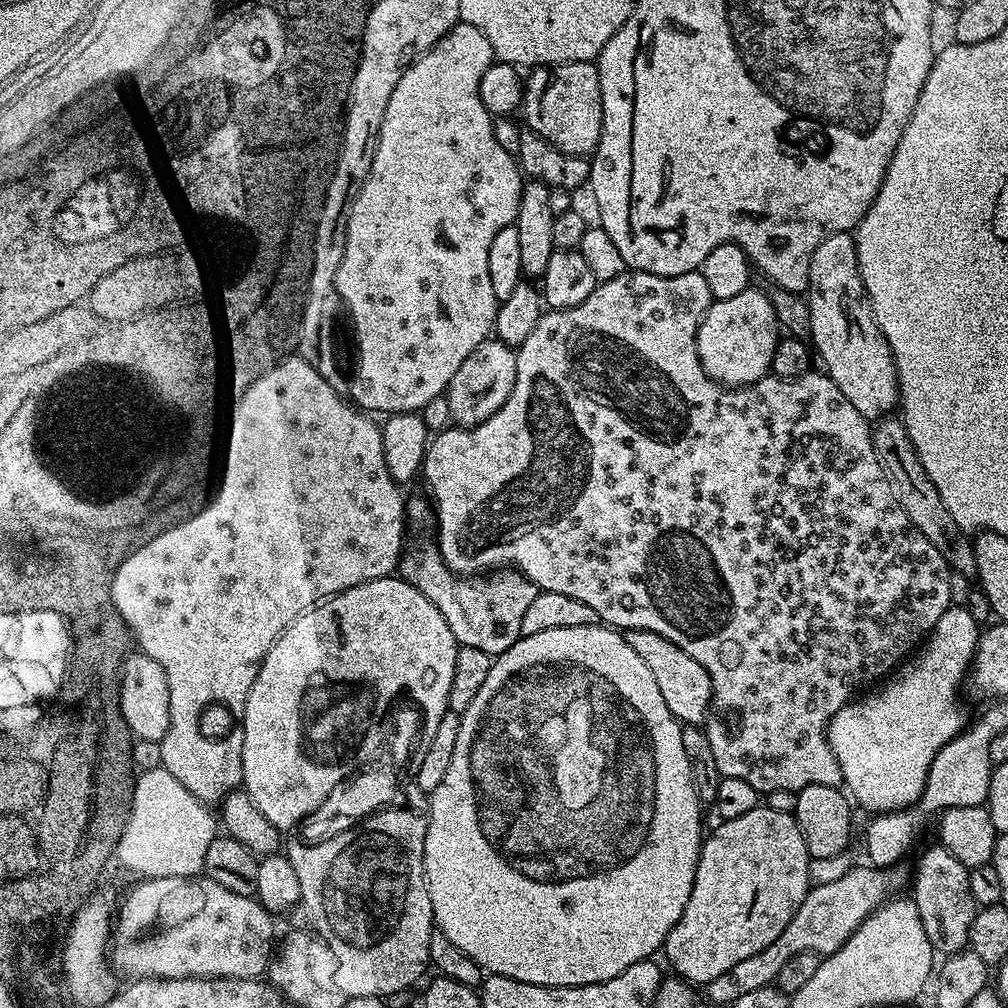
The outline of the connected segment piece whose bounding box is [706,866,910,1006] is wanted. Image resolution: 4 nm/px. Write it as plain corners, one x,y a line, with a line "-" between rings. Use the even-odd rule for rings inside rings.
853,866
846,875
835,882
826,882
809,887
802,906
790,918
790,926
782,930
780,937
766,950
754,954
750,958
738,962
726,974
718,974
706,986
706,996
713,1005
726,1006
734,1002
734,998
742,998
742,994
750,994
750,990
762,990
762,986
775,981
778,970
782,965
790,962
794,954
803,952
817,952
821,958
834,954
847,940
855,934
858,926
867,918
874,909
880,907
904,884
904,879
909,879
910,872
904,866
877,868
875,866

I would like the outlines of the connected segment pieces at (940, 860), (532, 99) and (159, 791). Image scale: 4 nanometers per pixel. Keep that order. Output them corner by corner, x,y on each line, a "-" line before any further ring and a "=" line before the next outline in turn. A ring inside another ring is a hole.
933,846
921,854
916,872
914,868
914,880
915,876
916,885
910,896
916,901
918,918
922,918
922,930
926,930
926,938
930,938
933,949
940,954
965,951
978,907
970,894
970,869
962,866
950,850
=
566,62
531,69
524,89
523,123
571,156
591,157
599,144
603,126
602,91
595,63
=
162,766
141,773
135,784
128,808
130,828
122,842
124,862
134,866
138,876
149,879
199,875
204,869
210,842
218,834
213,811

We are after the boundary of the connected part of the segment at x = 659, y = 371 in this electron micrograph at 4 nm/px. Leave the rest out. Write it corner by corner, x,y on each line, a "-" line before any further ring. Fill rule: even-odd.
625,270
618,278
597,283
590,298
586,298
578,306
545,311
540,321
530,330
528,337
518,345
516,381
510,390
510,398
506,398
504,405
492,417
486,418
486,422
474,428
449,426
443,432
435,433
424,453
422,477
424,476
429,490
432,491
430,500
434,505
434,516
444,516
444,532
464,532
464,536
468,536
468,540
444,540
444,547
440,549
440,552
444,556
445,564
457,574
484,574
489,570
515,566
525,578
536,585
539,591
566,594
566,598
578,598
578,602
586,602
586,606
590,606
590,610
594,610
594,614
598,614
605,625
617,630
634,628
650,630
654,634
662,634
662,638
674,642
674,646
686,650
686,654
690,654
690,658
694,658
694,662
698,662
698,666
706,670
712,683
712,707
702,729
709,738
711,749
714,750
716,770
720,776
742,778
742,782
750,782
750,786
754,786
754,790
761,794
776,790
799,792
800,789
811,784
840,788
844,779
842,770
838,766
838,758
834,758
834,750
830,750
828,723
832,720
832,716
838,714
842,706
849,704
857,693
883,681
927,637
932,627
938,622
938,618
942,618
944,611
953,603
954,573
943,560
942,554
930,542
926,542
926,538
914,526
914,522
906,518
906,510
902,510
894,490
890,490
890,482
886,482
886,474
874,454
872,428
869,421
865,420
862,414
858,414
858,410
854,410
854,405
846,399
846,394
842,394
842,390
834,386
834,382
827,374
809,370
796,380
779,380
777,376
769,374
763,376
758,382
745,384
743,388
730,388
708,377
698,358
696,331
702,322
704,311
708,309
713,299
714,291
707,286
706,279
703,278
700,270
687,272
681,276
662,276
654,272
-
648,288
672,288
672,300
664,304
664,300
660,300
660,296
652,296
-
456,504
464,504
464,508
456,512

